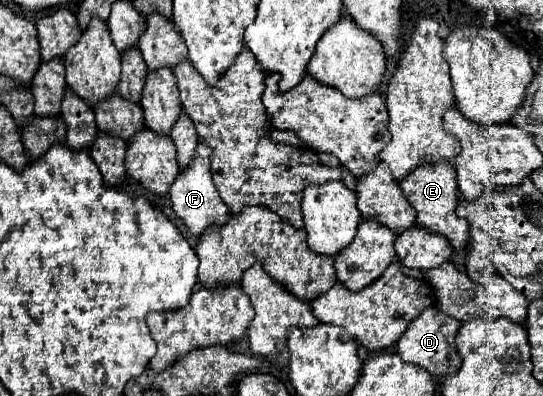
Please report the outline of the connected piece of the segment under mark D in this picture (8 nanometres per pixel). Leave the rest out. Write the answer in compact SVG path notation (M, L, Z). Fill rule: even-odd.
M426 309L416 321L410 323L408 331L400 337L400 341L396 345L396 351L406 363L414 363L418 367L424 367L434 377L452 375L462 365L456 343L454 343L460 325L462 325L460 321L456 321L454 317L444 315L440 309Z

